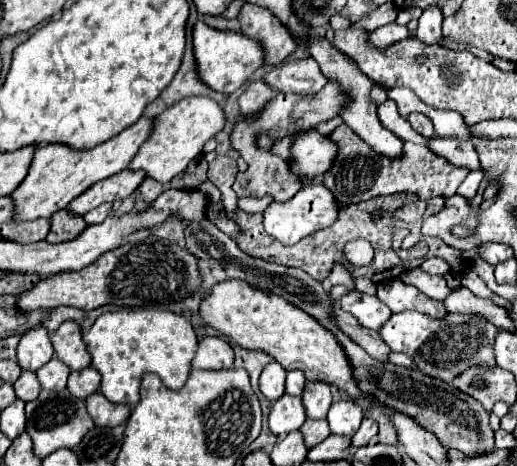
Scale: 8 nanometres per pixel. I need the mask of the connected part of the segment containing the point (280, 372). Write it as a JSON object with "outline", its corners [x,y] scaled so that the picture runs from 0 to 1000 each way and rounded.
{"outline":[[[534,775],[518,779],[503,805],[503,839],[518,861],[534,861],[549,848],[549,818],[553,818],[553,792],[542,788]]]}

